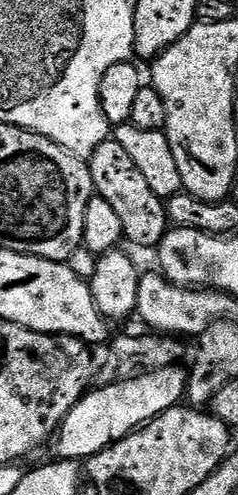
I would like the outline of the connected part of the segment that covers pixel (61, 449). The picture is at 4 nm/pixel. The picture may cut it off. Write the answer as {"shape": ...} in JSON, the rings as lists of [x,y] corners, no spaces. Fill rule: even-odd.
{"shape":[[[182,365],[165,367],[149,371],[143,375],[135,375],[132,379],[125,379],[119,383],[113,383],[107,387],[98,385],[86,392],[76,406],[64,417],[64,421],[58,426],[58,430],[52,440],[52,448],[59,460],[71,459],[85,461],[100,453],[105,447],[112,446],[116,441],[123,439],[125,435],[132,434],[139,427],[145,427],[156,417],[160,417],[168,409],[179,406],[186,398],[187,368]]]}

